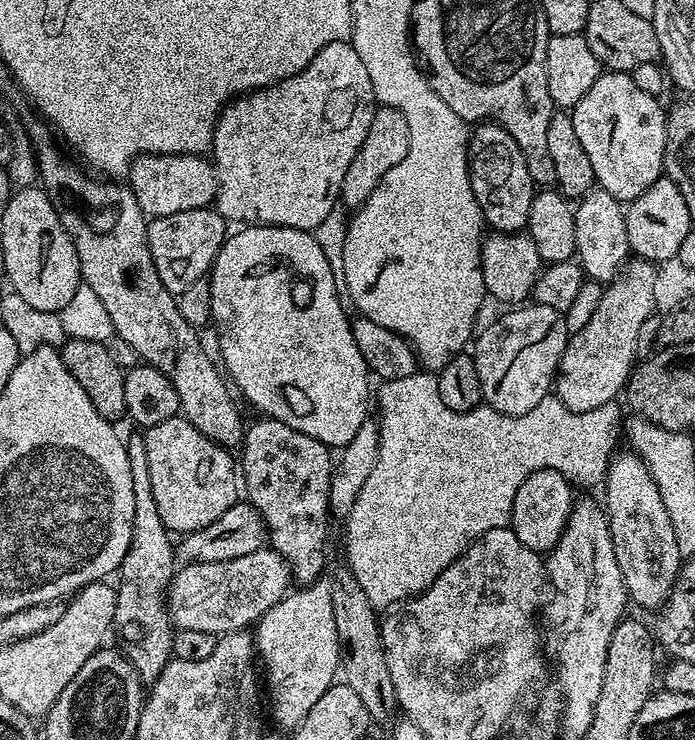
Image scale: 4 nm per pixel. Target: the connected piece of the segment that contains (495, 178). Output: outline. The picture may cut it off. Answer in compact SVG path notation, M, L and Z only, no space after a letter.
M484 122L480 128L468 137L468 173L470 174L470 186L474 190L474 198L480 207L480 213L484 216L485 225L495 232L523 233L528 226L530 218L530 206L534 195L534 185L530 178L530 170L526 170L526 158L522 158L522 150L518 150L518 142L506 134L501 124Z

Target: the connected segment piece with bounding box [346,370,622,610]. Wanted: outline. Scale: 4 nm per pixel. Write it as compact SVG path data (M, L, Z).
M418 370L410 374L410 378L386 380L379 386L378 462L374 470L370 470L366 486L362 486L346 517L346 564L377 610L388 610L419 596L472 541L495 528L509 527L514 494L518 494L518 486L522 486L534 470L553 468L573 485L581 484L584 488L603 485L608 463L618 448L616 443L622 440L622 415L616 402L597 406L594 410L572 412L555 394L549 394L527 414L507 416L487 406L469 412L450 410L450 406L438 398L438 375L432 370Z

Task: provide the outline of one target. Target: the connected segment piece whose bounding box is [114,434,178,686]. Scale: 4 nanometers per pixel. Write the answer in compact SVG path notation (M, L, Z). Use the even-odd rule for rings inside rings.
M143 435L127 437L126 447L130 458L130 478L134 482L134 530L130 538L130 546L126 550L126 558L120 563L118 577L120 584L116 588L116 609L114 610L114 628L120 631L120 640L124 657L132 663L140 676L140 683L151 686L158 678L161 670L173 659L172 638L174 625L168 610L168 587L178 571L178 557L173 537L168 527L162 522L162 514L158 514L158 502L154 502L154 486L150 486L150 462L146 462L146 446Z

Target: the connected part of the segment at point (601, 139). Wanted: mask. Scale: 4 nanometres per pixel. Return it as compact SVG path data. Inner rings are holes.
M608 70L601 74L586 90L582 102L571 109L574 131L578 133L578 142L582 142L582 150L586 150L586 158L590 158L590 166L594 166L596 184L605 188L615 200L630 202L638 198L655 181L661 179L664 172L664 151L666 150L666 126L668 118L665 109L660 109L661 101L655 96L645 94L634 82L627 71Z

